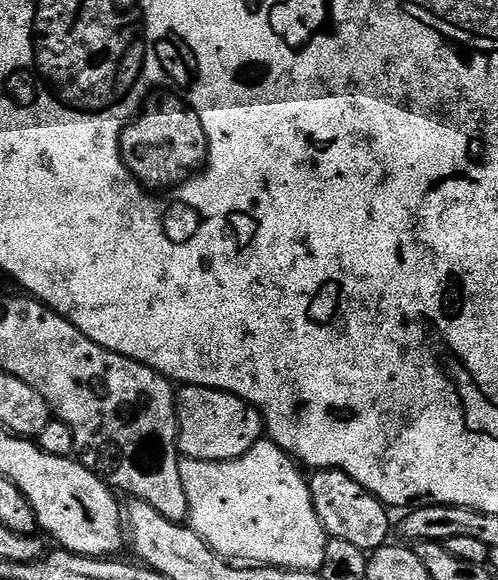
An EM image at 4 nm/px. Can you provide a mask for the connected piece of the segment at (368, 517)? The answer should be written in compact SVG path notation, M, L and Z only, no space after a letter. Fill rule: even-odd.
M317 470L312 475L308 477L311 498L326 533L332 538L343 538L343 542L352 542L367 554L384 548L390 539L388 516L390 513L386 505L363 486L359 486L359 482L352 480L345 472Z

